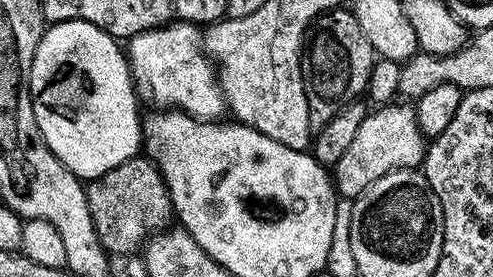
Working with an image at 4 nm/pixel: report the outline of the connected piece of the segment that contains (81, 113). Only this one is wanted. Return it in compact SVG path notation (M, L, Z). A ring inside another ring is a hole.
M58 21L50 24L48 28L41 34L41 42L37 45L37 50L33 56L31 63L31 71L29 72L29 94L31 95L31 103L35 111L35 123L39 127L39 131L43 135L43 139L47 143L47 147L52 151L63 164L68 167L76 177L82 179L92 179L101 177L107 171L111 171L111 167L119 167L119 163L123 163L127 159L138 156L139 150L143 145L143 117L137 114L137 101L139 102L139 94L135 88L133 75L129 71L129 62L126 54L121 49L118 42L109 33L104 33L99 27L95 27L90 21Z

